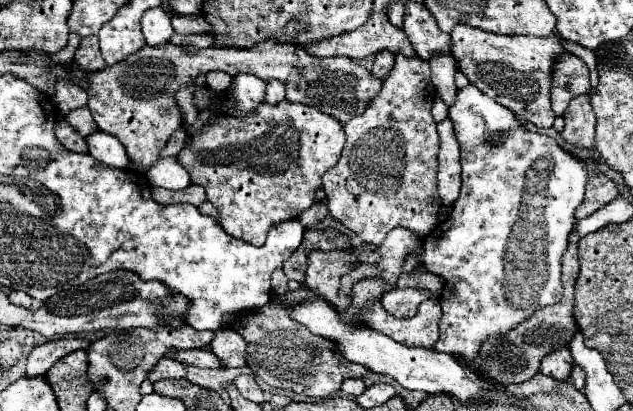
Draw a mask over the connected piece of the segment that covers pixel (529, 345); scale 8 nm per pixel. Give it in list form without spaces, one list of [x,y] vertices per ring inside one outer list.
[[[570,232],[568,236],[568,250],[562,256],[562,286],[564,286],[564,296],[558,304],[554,306],[546,306],[546,308],[538,308],[536,314],[532,314],[530,318],[526,318],[524,322],[520,322],[518,326],[514,326],[512,330],[508,330],[504,336],[498,338],[488,338],[476,360],[464,362],[464,358],[458,358],[462,362],[462,366],[470,366],[470,370],[478,370],[478,374],[486,374],[486,378],[490,378],[492,382],[498,382],[500,386],[506,384],[522,384],[526,380],[530,380],[534,374],[538,374],[540,370],[540,360],[544,358],[544,354],[550,350],[556,350],[560,346],[568,346],[572,336],[576,334],[578,326],[574,320],[574,284],[578,278],[578,270],[580,270],[580,262],[578,262],[578,234]]]

